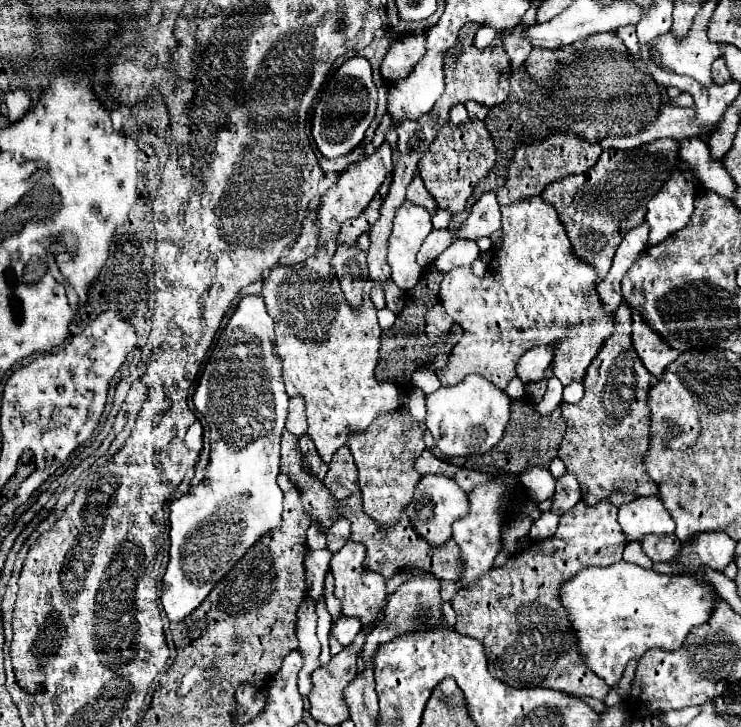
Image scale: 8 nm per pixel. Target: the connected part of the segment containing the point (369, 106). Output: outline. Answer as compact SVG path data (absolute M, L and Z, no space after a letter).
M355 55L349 57L333 75L321 97L319 105L315 107L313 117L313 139L317 149L327 159L337 159L353 151L361 141L363 133L369 129L369 123L375 117L377 109L377 85L373 81L373 71L369 59Z

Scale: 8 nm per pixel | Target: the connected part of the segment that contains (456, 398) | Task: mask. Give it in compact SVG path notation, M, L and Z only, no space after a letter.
M467 375L461 383L453 387L439 387L435 393L427 395L427 429L435 437L437 447L451 457L469 457L473 453L487 453L501 441L505 433L505 425L509 419L509 405L511 399L493 383L489 383L481 375Z

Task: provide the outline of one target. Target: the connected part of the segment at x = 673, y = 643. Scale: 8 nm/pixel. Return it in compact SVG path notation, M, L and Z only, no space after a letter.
M627 561L609 567L587 567L561 587L561 603L571 615L585 663L609 685L615 685L627 663L643 657L645 651L653 647L681 649L689 631L709 621L715 601L715 587L703 581L699 573L663 575Z

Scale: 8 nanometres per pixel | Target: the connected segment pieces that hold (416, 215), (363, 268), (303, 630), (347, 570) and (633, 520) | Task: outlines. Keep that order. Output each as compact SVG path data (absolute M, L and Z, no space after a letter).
M407 203L397 209L393 221L393 233L389 237L389 253L387 261L391 265L391 279L403 291L413 289L419 281L421 267L415 261L415 255L423 243L423 239L431 233L431 213L425 207L417 207Z
M337 247L333 259L333 277L339 279L341 291L345 291L345 299L349 305L357 309L361 303L365 284L369 281L369 270L365 253L359 247Z
M305 597L299 611L297 611L297 637L299 637L299 649L303 651L305 665L299 671L299 693L309 695L311 691L311 673L319 667L319 639L317 639L317 615L315 615L315 601L311 597Z
M351 539L345 543L341 551L337 551L331 559L331 571L335 575L335 597L341 601L341 613L345 617L357 617L363 625L377 619L379 609L385 601L385 577L369 571L365 567L365 545L353 543Z
M637 497L619 507L619 525L627 541L641 539L645 533L673 533L673 517L665 511L659 497Z

